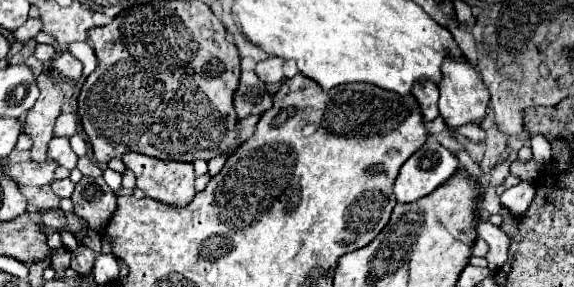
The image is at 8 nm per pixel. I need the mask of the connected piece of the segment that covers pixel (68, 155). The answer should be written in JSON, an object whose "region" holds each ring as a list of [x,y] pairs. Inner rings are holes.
{"region":[[[52,138],[48,146],[48,158],[68,170],[74,170],[78,162],[78,156],[72,152],[68,138]]]}

